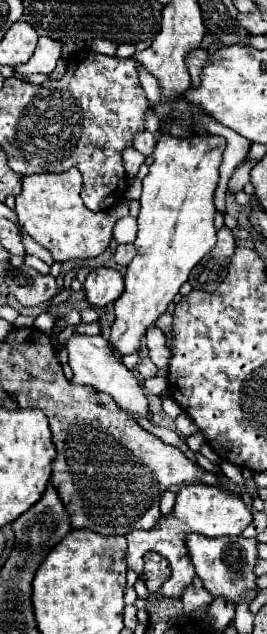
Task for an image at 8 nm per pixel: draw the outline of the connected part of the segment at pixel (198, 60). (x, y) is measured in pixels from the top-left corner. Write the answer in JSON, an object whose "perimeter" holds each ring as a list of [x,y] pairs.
{"perimeter":[[[195,49],[193,55],[187,59],[187,67],[189,67],[191,79],[193,79],[193,87],[199,85],[199,75],[201,75],[201,69],[207,65],[207,57],[209,57],[207,51],[203,51],[203,49]]]}

